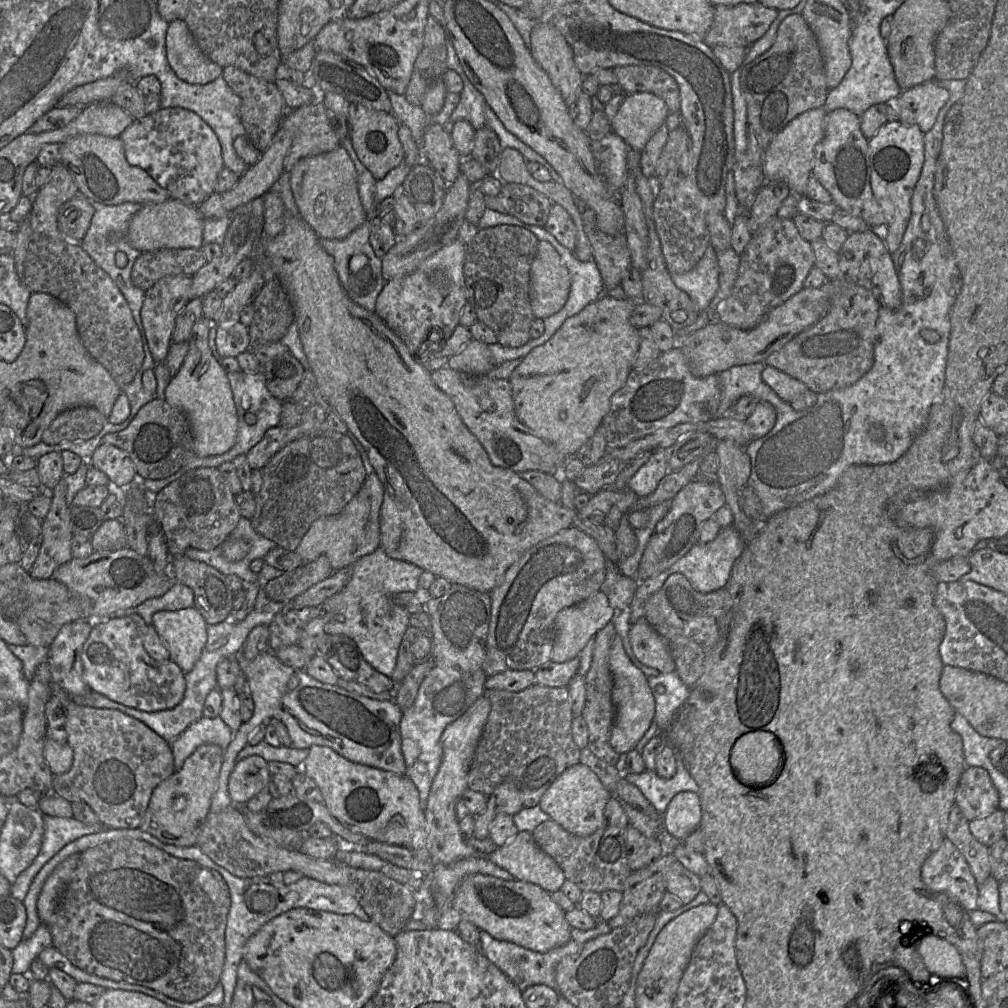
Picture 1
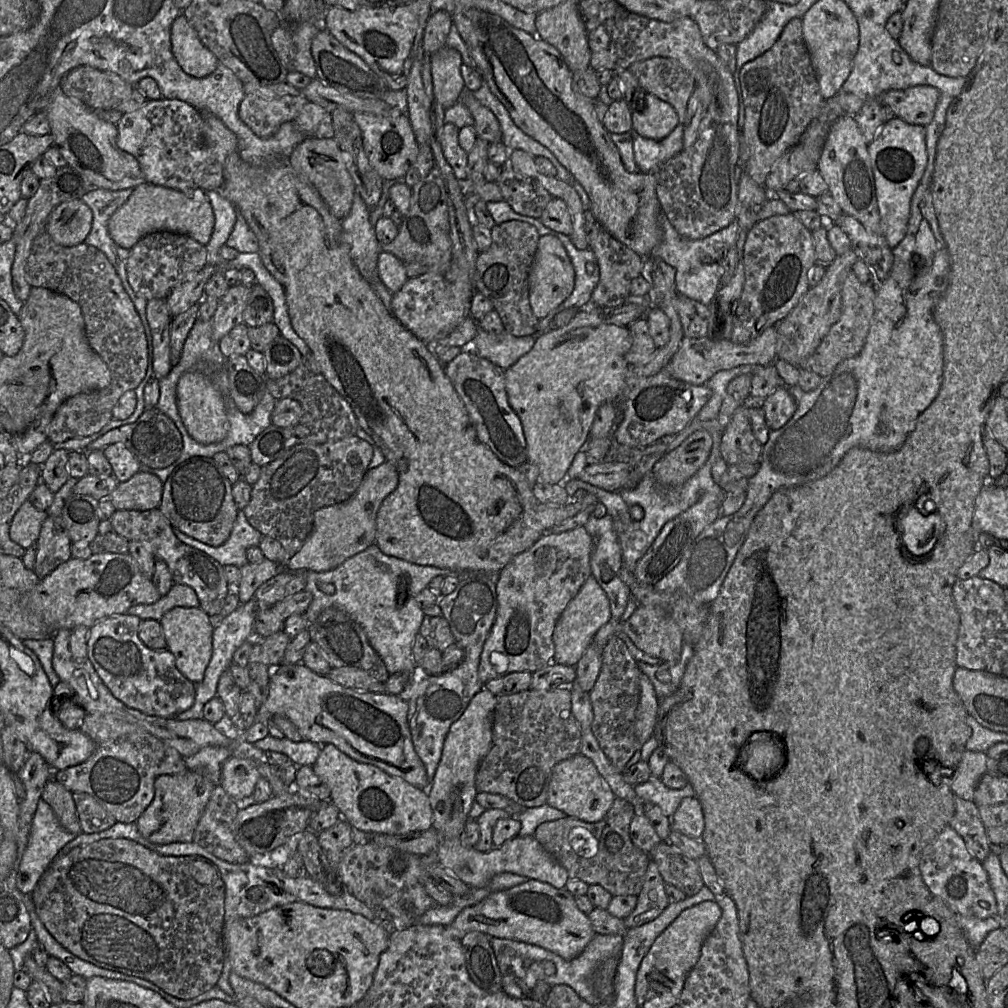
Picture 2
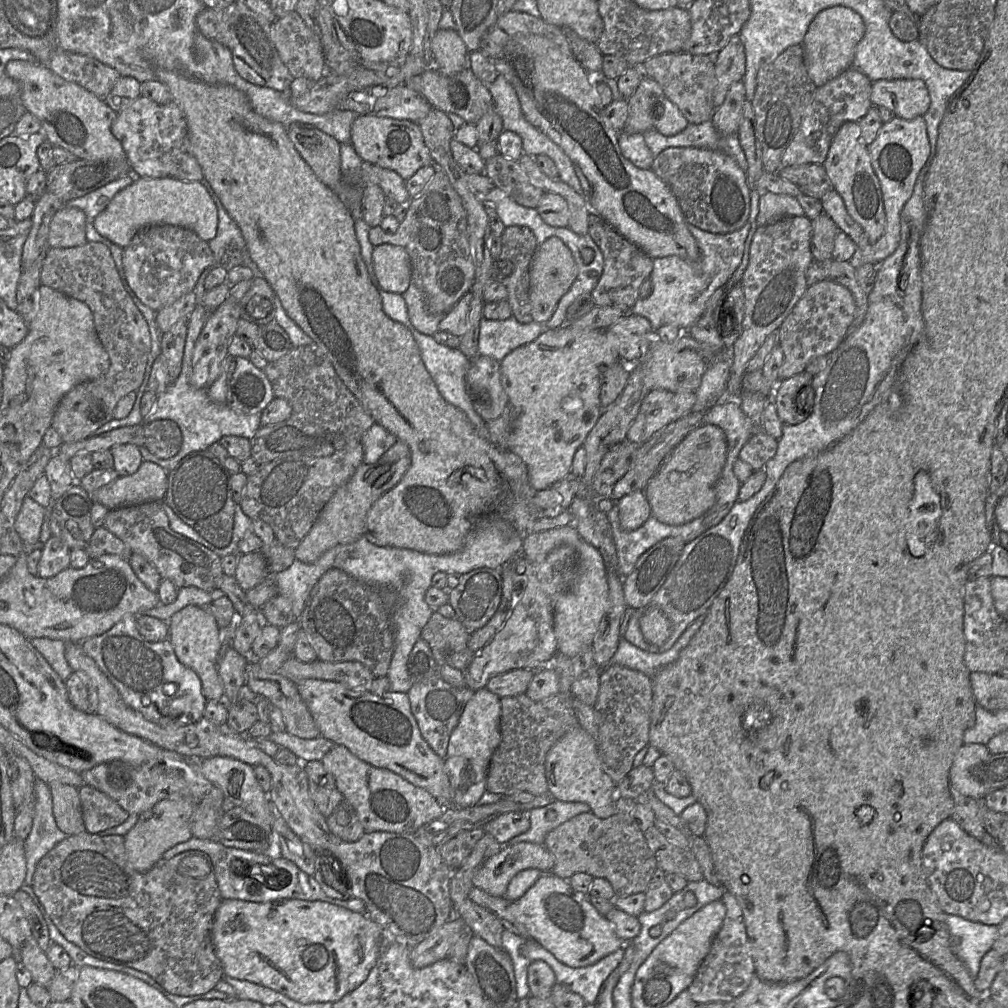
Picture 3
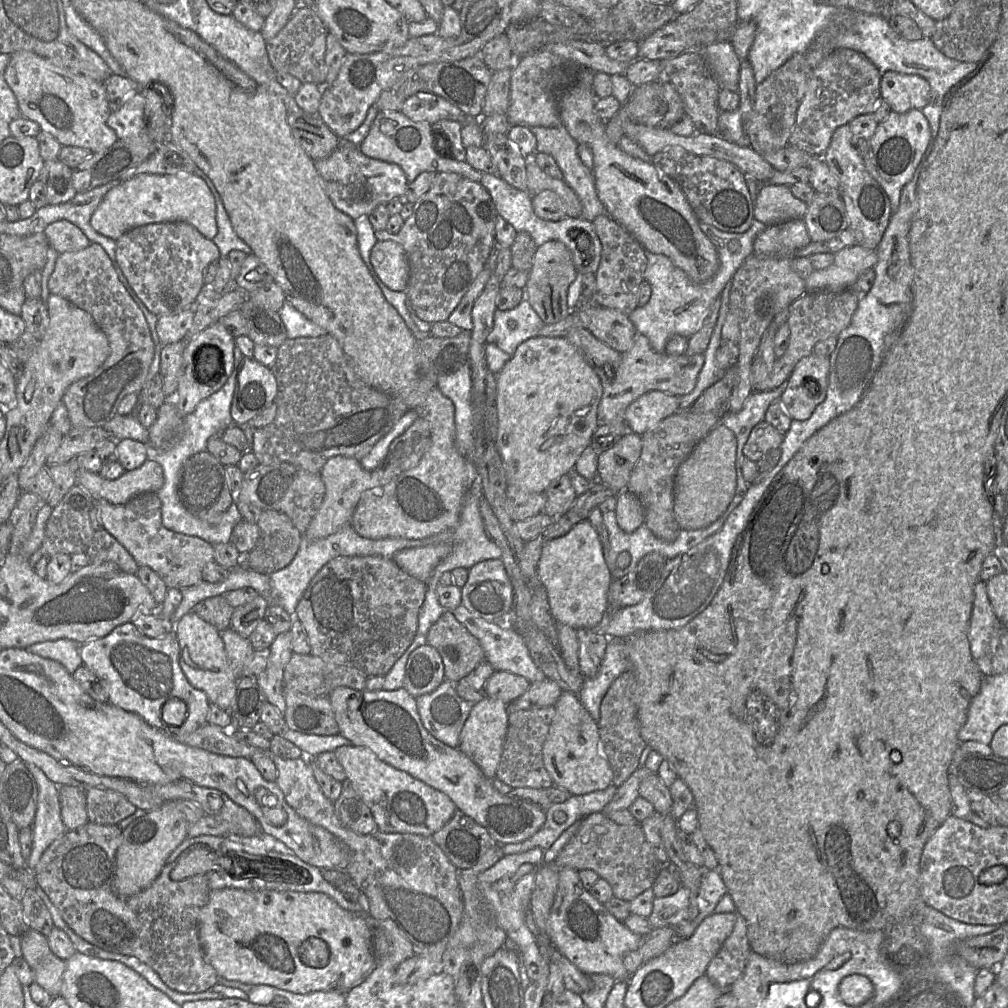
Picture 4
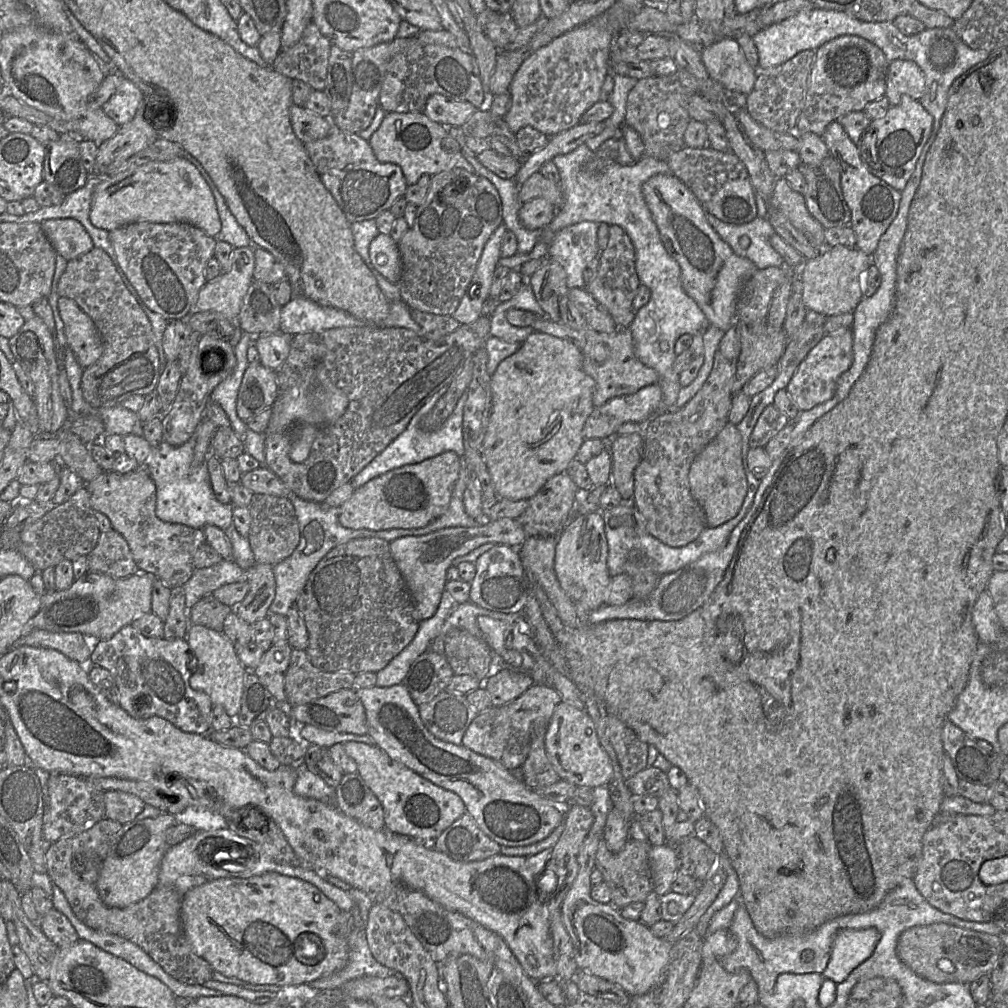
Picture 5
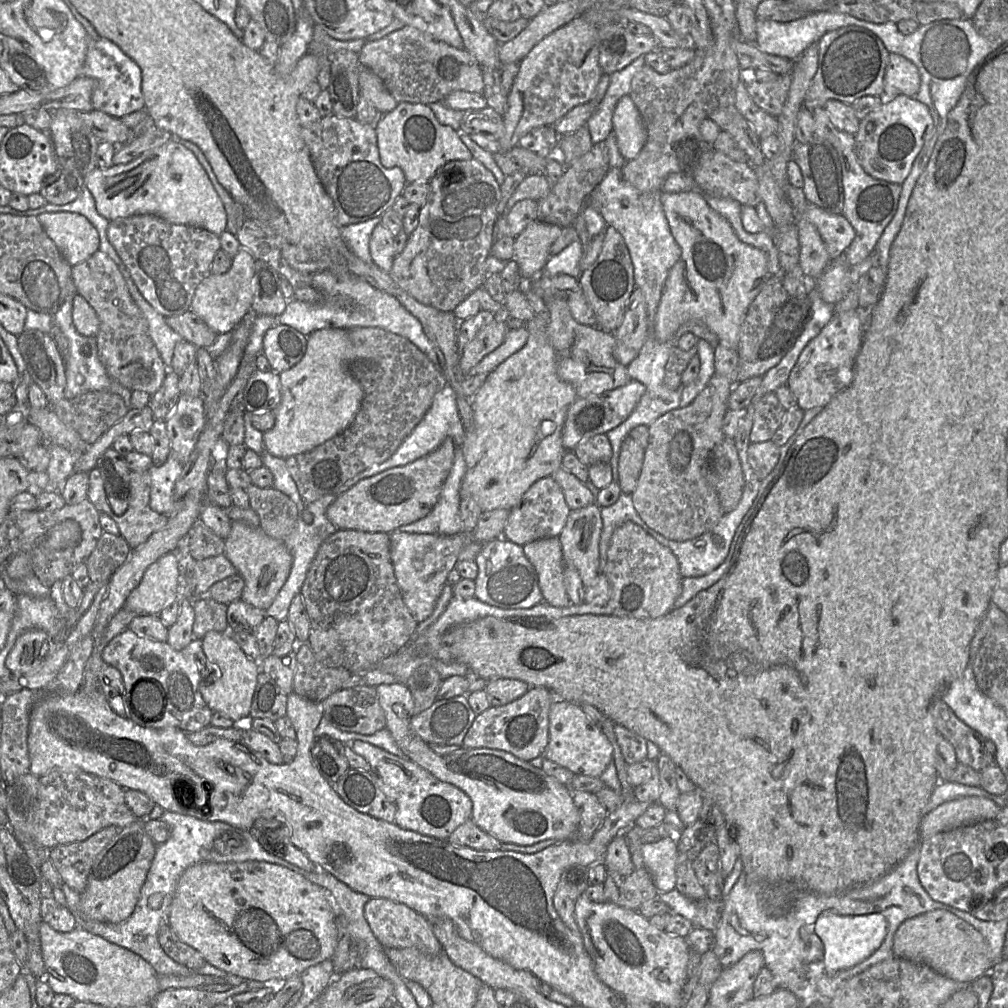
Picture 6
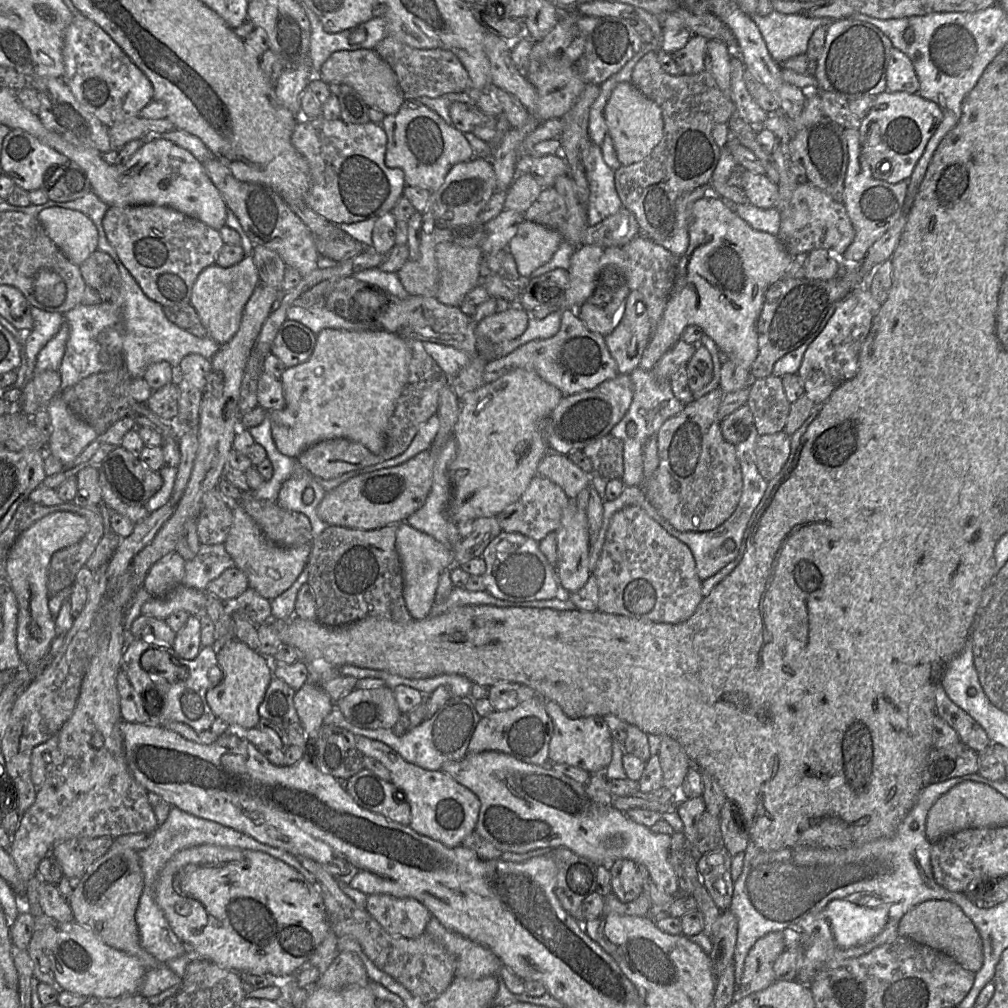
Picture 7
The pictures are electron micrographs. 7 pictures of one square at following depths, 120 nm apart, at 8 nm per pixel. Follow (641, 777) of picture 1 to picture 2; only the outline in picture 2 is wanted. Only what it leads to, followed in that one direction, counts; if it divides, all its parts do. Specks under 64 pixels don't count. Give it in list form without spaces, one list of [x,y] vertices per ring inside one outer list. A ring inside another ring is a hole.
[[[653,775],[646,782],[634,786],[634,791],[642,802],[659,806],[670,818],[683,798],[695,796],[694,788],[689,782],[682,788],[674,789],[667,787],[660,778]]]

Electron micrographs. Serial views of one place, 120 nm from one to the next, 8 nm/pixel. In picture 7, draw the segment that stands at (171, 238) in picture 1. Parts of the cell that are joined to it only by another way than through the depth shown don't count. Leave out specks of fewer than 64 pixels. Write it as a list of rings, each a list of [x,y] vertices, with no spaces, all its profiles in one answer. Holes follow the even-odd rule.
[[[161,136],[148,139],[123,165],[71,162],[85,171],[91,191],[109,207],[154,204],[173,208],[216,230],[226,225],[227,206],[203,164],[188,150]]]

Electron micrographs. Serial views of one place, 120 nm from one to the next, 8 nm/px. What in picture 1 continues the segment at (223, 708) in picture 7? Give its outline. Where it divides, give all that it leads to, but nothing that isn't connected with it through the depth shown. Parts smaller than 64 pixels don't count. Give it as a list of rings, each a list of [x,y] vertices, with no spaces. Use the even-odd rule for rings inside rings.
[[[195,607],[176,611],[158,611],[152,626],[166,646],[170,660],[183,673],[189,672],[199,659],[207,641],[207,624]]]

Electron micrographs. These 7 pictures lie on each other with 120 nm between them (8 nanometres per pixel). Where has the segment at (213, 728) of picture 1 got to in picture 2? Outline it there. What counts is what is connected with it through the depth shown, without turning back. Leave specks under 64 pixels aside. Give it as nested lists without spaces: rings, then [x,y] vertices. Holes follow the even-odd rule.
[[[207,746],[184,760],[189,770],[203,772],[216,786],[220,785],[222,765],[230,756],[232,753],[226,747]]]

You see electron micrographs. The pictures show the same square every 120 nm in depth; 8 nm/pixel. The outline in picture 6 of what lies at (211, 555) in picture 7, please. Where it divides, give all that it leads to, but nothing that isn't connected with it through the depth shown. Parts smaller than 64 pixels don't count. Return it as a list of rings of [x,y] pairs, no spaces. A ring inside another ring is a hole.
[[[225,554],[197,560],[194,572],[196,596],[208,595],[208,591],[215,583],[237,574],[235,566]]]

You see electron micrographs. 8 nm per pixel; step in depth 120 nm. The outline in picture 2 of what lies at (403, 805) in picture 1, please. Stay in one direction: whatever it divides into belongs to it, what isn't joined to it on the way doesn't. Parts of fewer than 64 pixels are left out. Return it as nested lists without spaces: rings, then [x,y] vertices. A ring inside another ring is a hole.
[[[333,744],[322,745],[321,752],[312,768],[329,787],[330,801],[339,809],[341,817],[356,830],[365,834],[403,835],[432,827],[433,812],[427,793],[401,777],[389,775],[374,765],[357,762]]]

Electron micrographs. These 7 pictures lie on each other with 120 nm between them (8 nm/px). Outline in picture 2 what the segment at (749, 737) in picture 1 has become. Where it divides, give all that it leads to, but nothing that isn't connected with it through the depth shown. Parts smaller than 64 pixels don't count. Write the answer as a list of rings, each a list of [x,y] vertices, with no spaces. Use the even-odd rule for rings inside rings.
[[[769,730],[754,732],[741,746],[738,767],[754,780],[773,779],[783,764],[783,746]]]

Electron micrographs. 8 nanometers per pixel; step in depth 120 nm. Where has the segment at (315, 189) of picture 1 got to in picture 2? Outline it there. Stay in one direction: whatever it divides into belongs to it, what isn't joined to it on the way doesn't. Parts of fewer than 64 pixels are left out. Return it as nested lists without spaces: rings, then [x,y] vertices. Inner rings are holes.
[[[334,137],[305,139],[295,146],[287,162],[317,189],[333,216],[340,220],[346,218],[352,207],[355,185]]]

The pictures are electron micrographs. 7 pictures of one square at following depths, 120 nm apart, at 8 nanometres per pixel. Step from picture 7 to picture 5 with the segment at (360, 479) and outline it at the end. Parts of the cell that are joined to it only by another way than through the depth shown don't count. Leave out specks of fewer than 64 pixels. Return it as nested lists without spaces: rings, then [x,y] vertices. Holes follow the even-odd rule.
[[[446,451],[422,462],[395,468],[368,481],[339,507],[339,523],[353,530],[373,531],[427,526],[448,509],[462,459],[455,452]]]

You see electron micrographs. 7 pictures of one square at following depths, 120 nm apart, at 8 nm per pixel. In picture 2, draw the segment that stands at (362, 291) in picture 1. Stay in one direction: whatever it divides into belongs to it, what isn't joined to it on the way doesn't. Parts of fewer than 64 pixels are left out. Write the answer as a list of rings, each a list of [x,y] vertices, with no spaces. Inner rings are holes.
[[[356,191],[350,212],[342,220],[342,230],[345,241],[350,245],[351,259],[360,274],[370,284],[376,283],[381,244],[370,223],[369,209]]]

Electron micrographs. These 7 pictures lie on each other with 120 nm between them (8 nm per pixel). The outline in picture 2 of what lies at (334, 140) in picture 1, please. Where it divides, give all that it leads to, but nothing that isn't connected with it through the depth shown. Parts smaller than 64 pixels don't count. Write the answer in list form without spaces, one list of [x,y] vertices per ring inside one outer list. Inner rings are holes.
[[[306,103],[293,121],[309,138],[334,137],[331,113],[316,103]]]

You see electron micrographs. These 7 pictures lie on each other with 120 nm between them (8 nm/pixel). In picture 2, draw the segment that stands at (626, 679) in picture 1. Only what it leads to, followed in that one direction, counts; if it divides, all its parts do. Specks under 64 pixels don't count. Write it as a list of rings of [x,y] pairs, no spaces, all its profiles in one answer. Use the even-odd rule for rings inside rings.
[[[641,672],[639,677],[640,700],[636,710],[634,731],[641,745],[654,734],[659,701],[649,677]]]

